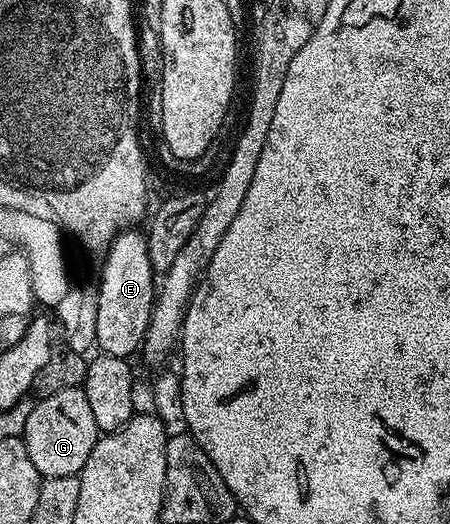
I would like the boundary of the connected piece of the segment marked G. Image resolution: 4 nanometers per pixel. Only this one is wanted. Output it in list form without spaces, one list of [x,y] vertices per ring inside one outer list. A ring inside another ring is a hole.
[[[74,386],[40,397],[38,400],[39,403],[31,406],[21,435],[29,452],[29,460],[33,460],[33,468],[37,468],[37,472],[43,478],[78,476],[85,468],[85,460],[89,460],[89,452],[93,452],[101,437],[85,392],[82,388]]]

